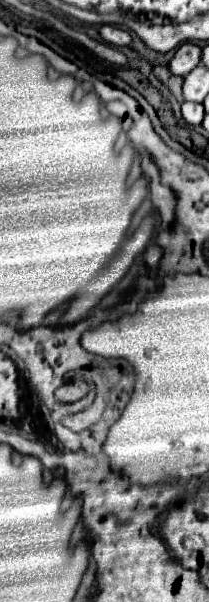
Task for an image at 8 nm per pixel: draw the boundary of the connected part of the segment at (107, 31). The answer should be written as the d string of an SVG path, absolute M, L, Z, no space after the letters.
M101 25L99 29L103 41L111 43L111 45L117 45L117 47L125 47L125 45L131 45L131 33L121 29L121 27L115 27L115 25Z

